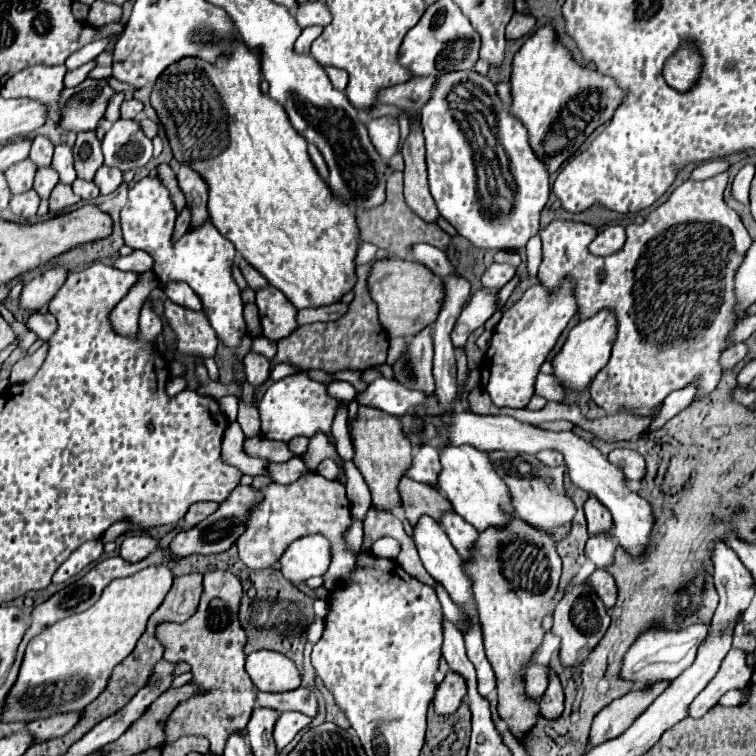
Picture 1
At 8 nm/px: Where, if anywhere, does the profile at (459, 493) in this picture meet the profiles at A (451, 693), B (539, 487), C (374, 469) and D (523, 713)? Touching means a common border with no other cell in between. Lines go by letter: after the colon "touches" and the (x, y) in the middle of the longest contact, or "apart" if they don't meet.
A: apart
B: touches (505, 483)
C: apart
D: touches (499, 527)

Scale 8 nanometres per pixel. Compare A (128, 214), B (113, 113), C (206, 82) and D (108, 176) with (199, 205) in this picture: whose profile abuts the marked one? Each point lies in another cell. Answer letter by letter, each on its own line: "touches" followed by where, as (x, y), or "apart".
A: touches (201, 224)
B: apart
C: touches (205, 181)
D: apart

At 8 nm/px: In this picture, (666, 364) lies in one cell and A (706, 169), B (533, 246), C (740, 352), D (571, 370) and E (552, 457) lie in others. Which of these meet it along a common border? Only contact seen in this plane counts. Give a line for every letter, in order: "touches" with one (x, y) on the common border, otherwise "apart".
A: touches (708, 177)
B: touches (540, 254)
C: touches (720, 358)
D: touches (614, 341)
E: apart

